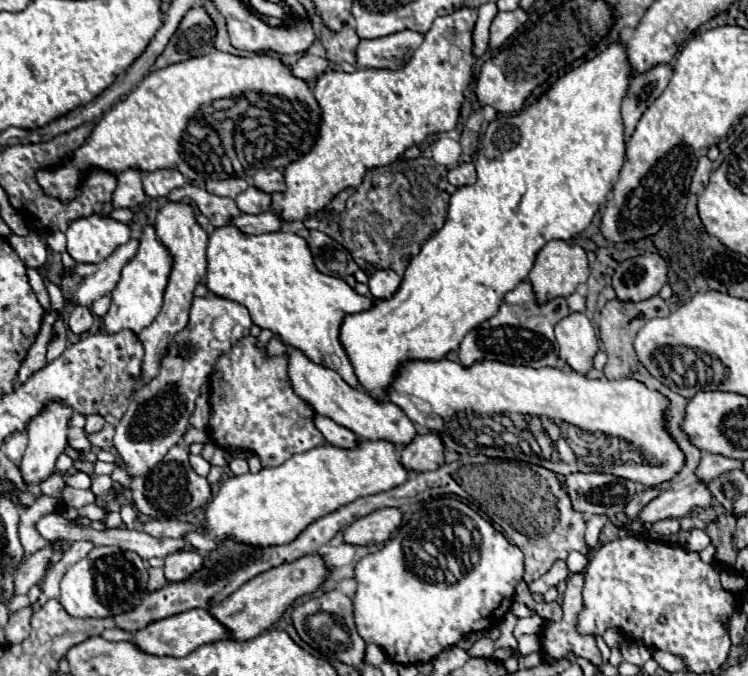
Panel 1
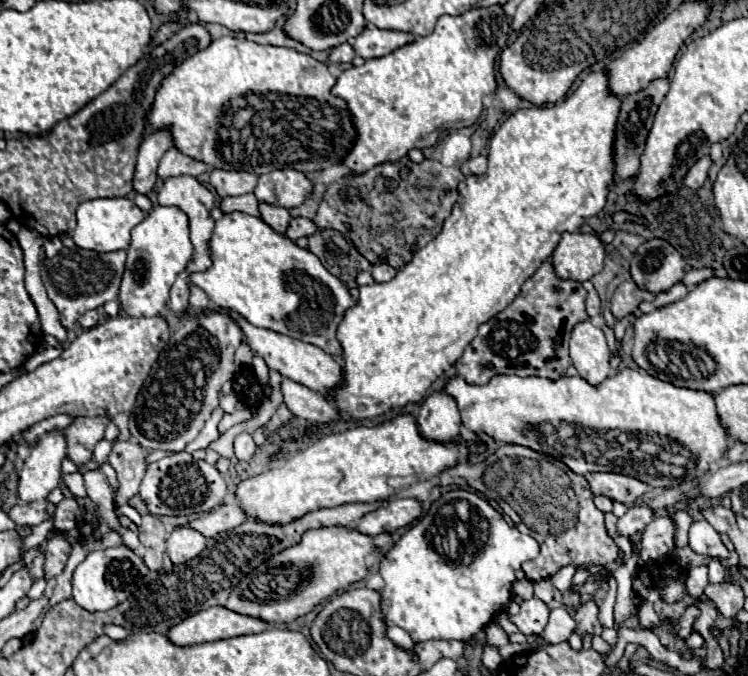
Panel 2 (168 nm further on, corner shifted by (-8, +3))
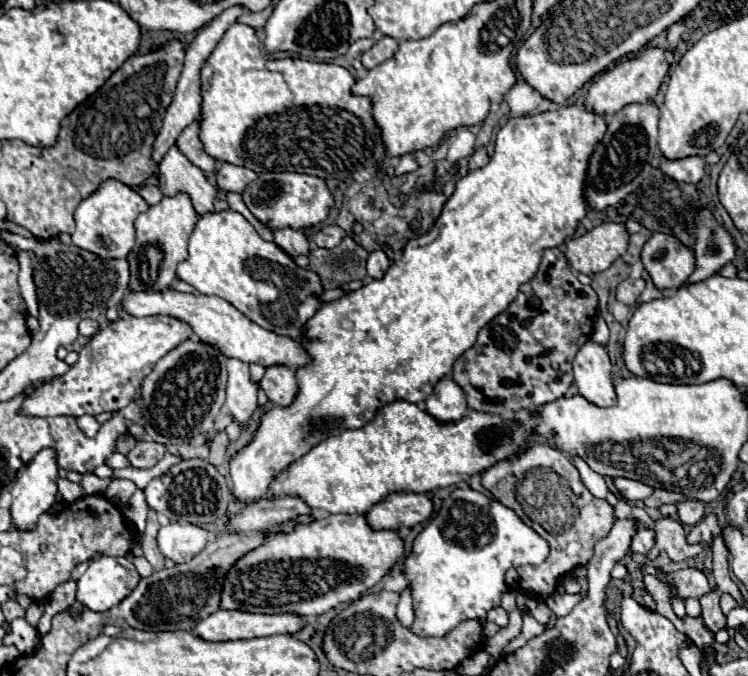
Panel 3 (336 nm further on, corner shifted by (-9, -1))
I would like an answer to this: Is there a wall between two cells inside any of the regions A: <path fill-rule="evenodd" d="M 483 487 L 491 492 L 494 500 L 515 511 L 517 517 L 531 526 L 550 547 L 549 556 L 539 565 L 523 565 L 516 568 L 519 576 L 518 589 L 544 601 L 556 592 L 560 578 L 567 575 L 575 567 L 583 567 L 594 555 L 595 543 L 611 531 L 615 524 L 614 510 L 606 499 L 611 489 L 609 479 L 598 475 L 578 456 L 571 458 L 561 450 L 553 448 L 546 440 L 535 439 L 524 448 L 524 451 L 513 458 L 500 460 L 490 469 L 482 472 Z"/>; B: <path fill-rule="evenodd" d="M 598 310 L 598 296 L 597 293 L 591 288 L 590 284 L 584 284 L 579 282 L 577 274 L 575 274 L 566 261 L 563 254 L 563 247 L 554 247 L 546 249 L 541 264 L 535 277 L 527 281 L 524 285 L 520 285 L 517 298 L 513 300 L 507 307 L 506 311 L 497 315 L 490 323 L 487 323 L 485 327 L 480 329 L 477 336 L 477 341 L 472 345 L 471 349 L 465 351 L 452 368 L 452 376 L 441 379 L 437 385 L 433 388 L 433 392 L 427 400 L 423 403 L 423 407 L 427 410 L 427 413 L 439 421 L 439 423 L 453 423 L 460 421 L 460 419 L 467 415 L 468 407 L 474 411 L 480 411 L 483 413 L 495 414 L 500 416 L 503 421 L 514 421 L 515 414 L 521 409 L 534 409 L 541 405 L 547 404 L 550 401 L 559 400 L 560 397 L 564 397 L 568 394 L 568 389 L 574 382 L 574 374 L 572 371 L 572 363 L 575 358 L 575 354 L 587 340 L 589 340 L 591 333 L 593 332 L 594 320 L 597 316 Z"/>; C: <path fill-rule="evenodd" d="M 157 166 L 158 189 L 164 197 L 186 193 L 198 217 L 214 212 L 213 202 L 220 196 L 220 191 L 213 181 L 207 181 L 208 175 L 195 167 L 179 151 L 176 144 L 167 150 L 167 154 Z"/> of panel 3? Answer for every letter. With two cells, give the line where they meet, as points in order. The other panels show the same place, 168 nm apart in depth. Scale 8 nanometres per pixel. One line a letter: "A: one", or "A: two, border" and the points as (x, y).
A: two, border (572, 458), (571, 461), (578, 471), (584, 486), (592, 494), (605, 500)
B: two, border (451, 377), (462, 391), (468, 406)
C: one

